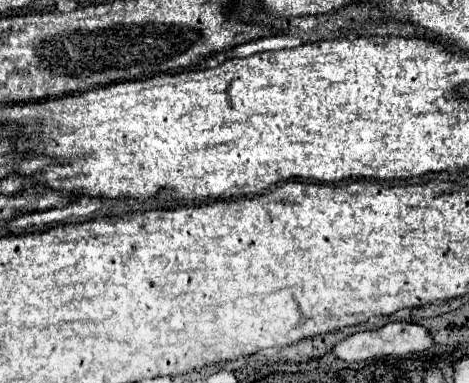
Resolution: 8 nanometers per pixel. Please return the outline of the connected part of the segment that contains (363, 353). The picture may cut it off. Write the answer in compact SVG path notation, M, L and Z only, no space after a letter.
M386 323L380 329L374 331L362 331L362 333L354 333L350 337L346 337L344 341L340 341L334 347L334 353L344 359L344 361L366 361L366 359L374 359L374 357L406 357L412 353L420 353L426 351L434 345L434 339L430 337L430 333L416 323Z

